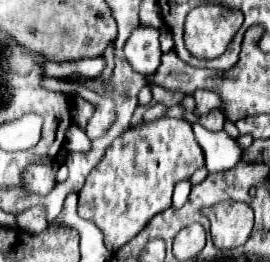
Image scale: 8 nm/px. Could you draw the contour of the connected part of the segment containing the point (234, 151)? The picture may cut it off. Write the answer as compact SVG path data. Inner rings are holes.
M195 122L193 132L195 132L195 138L205 152L209 172L229 170L241 160L243 148L225 130L211 132L211 130L203 128L199 122Z

